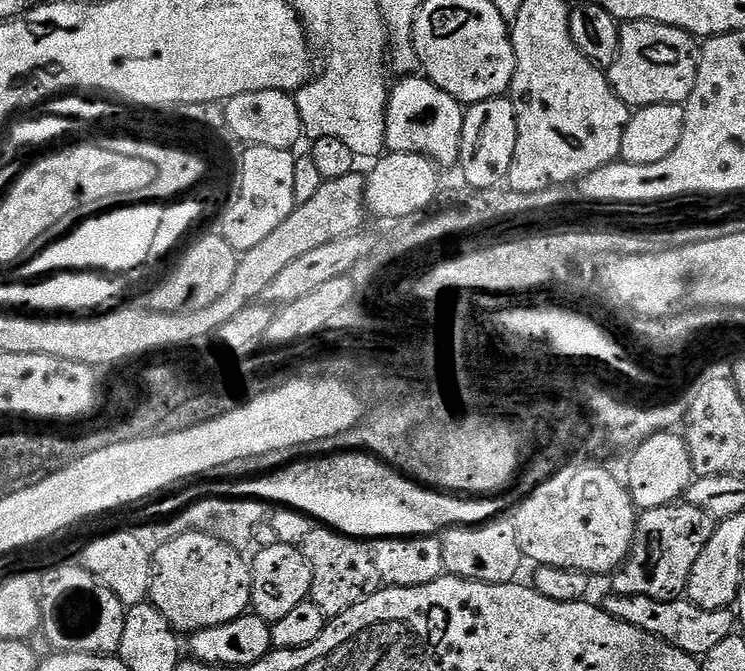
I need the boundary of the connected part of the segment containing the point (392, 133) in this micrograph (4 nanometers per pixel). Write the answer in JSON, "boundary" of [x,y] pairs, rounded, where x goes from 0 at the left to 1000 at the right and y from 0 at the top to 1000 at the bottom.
{"boundary":[[[548,110],[525,127],[518,164],[518,221],[521,227],[561,230],[584,241],[592,252],[611,252],[617,243],[617,216],[615,213],[615,156],[599,134],[583,128],[583,122],[568,110]]]}

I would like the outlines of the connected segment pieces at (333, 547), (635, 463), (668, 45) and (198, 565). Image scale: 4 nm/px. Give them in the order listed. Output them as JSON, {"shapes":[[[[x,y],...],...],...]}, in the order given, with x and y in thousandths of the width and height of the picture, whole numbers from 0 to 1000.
{"shapes":[[[[420,784],[416,796],[411,796],[405,821],[411,838],[416,838],[419,857],[419,887],[421,903],[432,909],[436,921],[458,918],[470,909],[470,903],[481,903],[497,885],[510,881],[513,866],[507,855],[505,833],[499,830],[499,817],[487,803],[464,799],[439,784]]],[[[885,642],[847,669],[844,680],[848,681],[843,686],[840,726],[855,759],[878,760],[883,754],[909,750],[922,735],[932,714],[926,674],[911,644]]],[[[844,30],[832,36],[832,67],[830,80],[813,112],[821,133],[844,162],[866,161],[879,155],[917,156],[932,134],[932,116],[937,110],[937,60],[913,42],[885,36],[882,30]]],[[[251,793],[228,808],[223,808],[216,817],[208,818],[204,823],[204,866],[199,881],[203,900],[217,915],[217,921],[223,921],[223,927],[228,927],[228,933],[242,945],[256,945],[268,942],[272,936],[286,936],[294,930],[314,927],[334,911],[338,897],[338,848],[334,836],[332,833],[326,835],[322,829],[326,829],[323,818],[311,817],[309,812],[297,808],[293,802],[278,799],[275,793]]]]}

